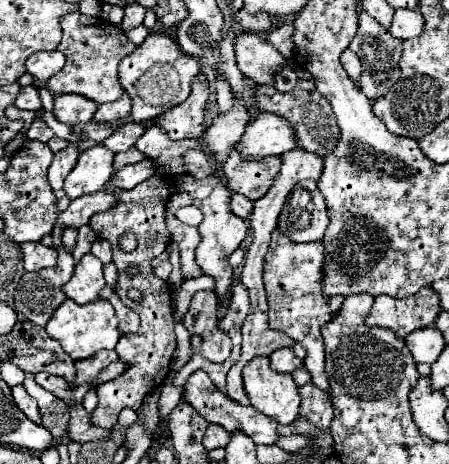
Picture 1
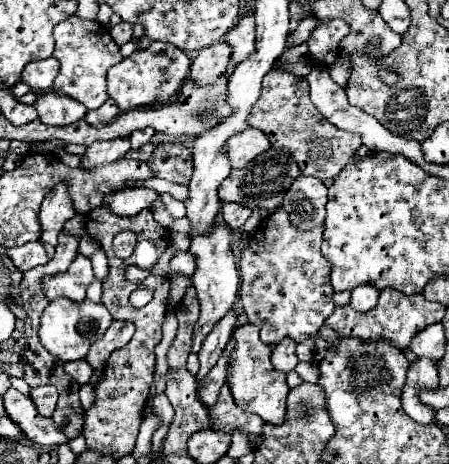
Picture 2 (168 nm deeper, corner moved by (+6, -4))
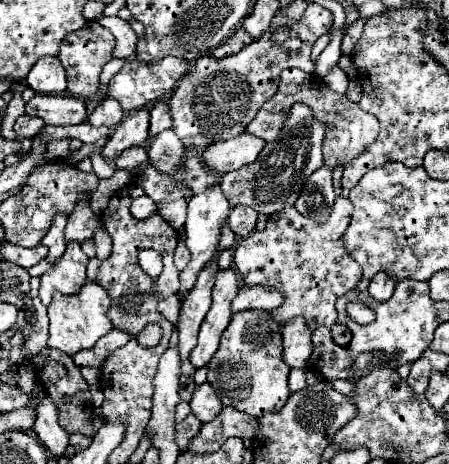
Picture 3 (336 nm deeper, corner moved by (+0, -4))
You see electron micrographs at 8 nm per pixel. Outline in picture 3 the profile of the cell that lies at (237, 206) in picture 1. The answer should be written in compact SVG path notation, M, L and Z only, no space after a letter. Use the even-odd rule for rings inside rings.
M236 206L236 208L232 208L232 212L228 216L232 232L236 236L240 236L240 238L244 238L244 236L248 236L248 234L254 232L256 220L258 220L256 210L252 210L248 206Z

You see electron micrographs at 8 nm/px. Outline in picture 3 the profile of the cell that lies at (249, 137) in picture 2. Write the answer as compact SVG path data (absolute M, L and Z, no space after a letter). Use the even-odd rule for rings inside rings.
M244 132L232 140L224 140L208 146L202 152L202 162L210 170L216 170L218 174L226 174L246 164L252 164L260 154L260 150L264 148L264 144L266 144L264 140Z

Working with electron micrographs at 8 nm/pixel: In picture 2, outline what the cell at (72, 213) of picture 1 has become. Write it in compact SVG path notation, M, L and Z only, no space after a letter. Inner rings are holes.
M126 188L120 192L106 194L102 200L102 206L106 206L110 212L118 216L134 216L144 208L150 208L152 202L158 198L158 194L150 188Z

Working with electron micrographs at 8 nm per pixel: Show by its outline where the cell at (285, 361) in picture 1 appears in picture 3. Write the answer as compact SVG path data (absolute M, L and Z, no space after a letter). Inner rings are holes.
M292 318L282 328L284 338L284 362L290 368L306 368L312 354L312 330L304 318Z

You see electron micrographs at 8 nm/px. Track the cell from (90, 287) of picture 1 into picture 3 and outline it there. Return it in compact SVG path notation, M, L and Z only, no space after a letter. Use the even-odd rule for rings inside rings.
M68 242L66 252L54 262L50 270L40 276L40 300L44 306L50 304L52 292L78 294L86 280L88 256L80 250L78 242Z

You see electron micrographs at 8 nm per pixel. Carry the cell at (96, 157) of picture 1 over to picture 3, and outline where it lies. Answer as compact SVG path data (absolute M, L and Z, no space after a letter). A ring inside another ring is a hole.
M148 108L138 110L124 118L116 126L116 132L110 136L108 144L102 148L102 156L116 158L130 146L142 146L148 140L148 118L150 118Z

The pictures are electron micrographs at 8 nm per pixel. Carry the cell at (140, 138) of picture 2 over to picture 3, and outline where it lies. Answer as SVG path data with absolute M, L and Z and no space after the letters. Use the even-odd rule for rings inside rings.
M160 100L152 106L150 112L150 138L154 138L156 134L160 134L170 126L172 126L172 116L168 112L168 100Z

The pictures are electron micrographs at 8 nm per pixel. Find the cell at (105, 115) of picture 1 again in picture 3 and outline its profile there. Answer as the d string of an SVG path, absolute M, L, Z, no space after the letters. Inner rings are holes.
M106 98L106 100L102 100L100 106L92 112L92 116L90 116L88 122L90 122L92 126L108 126L108 128L112 128L112 126L120 124L122 118L124 118L124 112L122 112L120 104L118 104L116 100L112 100L112 98Z

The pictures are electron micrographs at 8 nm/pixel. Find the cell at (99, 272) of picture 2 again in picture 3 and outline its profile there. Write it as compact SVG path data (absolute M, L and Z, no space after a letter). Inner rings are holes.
M98 226L98 228L96 228L94 244L96 244L96 258L98 258L98 260L106 260L106 258L110 256L110 250L112 250L112 238L110 238L110 234L104 230L104 226Z

